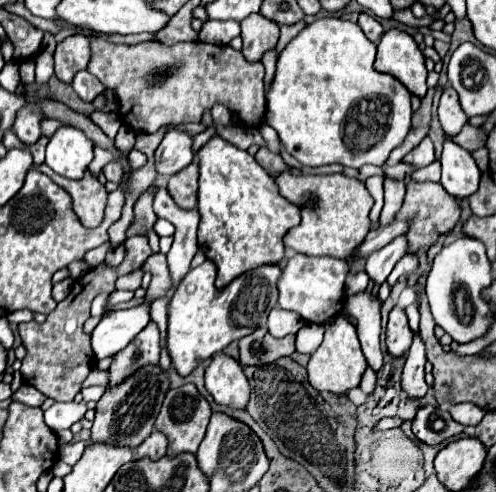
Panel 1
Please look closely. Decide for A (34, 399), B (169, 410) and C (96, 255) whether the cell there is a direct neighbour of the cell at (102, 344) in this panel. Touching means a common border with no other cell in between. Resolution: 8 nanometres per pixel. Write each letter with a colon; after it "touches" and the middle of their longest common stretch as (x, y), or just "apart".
A: apart
B: apart
C: apart

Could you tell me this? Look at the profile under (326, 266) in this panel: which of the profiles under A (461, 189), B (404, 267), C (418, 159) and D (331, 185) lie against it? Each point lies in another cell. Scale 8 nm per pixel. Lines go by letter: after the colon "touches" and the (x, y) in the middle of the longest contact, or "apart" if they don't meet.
A: apart
B: apart
C: apart
D: touches (318, 256)

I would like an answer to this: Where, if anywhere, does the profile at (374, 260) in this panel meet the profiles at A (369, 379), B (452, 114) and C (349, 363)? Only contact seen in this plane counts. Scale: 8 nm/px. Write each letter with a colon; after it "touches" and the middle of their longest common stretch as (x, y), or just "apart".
A: apart
B: apart
C: apart

